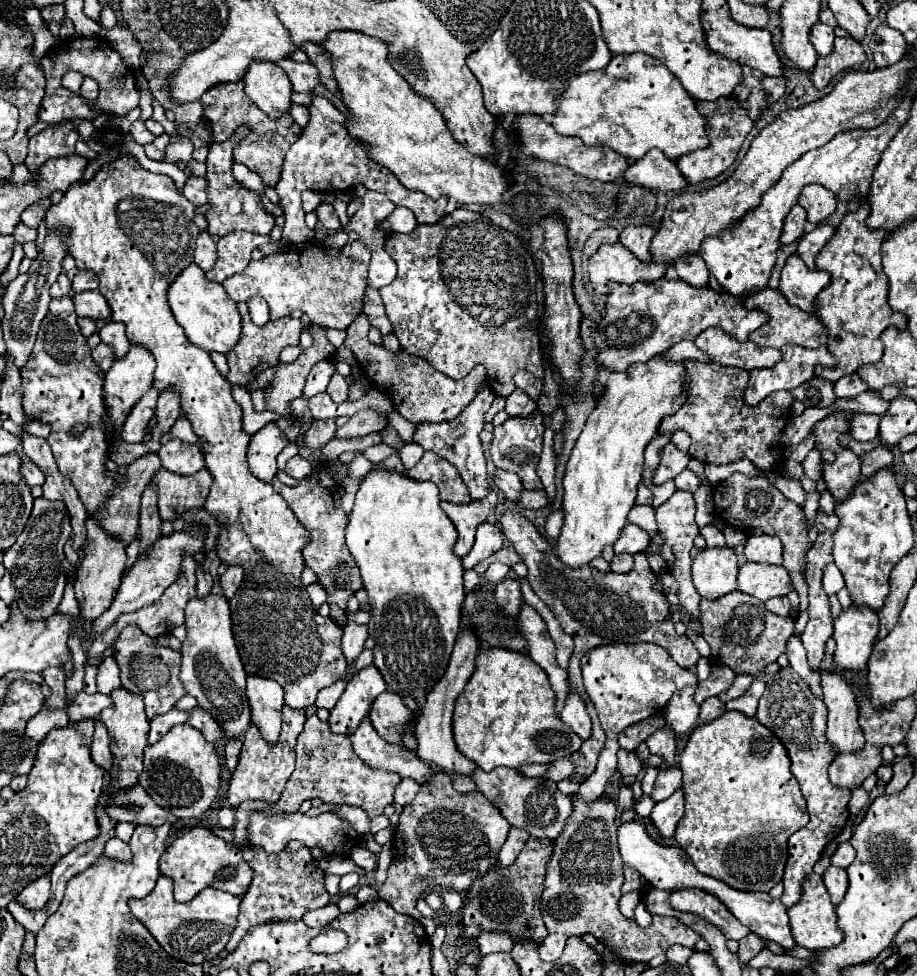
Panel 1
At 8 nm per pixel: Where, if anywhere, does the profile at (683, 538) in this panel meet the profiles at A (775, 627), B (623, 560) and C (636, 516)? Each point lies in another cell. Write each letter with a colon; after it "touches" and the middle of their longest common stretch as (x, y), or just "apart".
A: touches (698, 609)
B: apart
C: touches (656, 521)

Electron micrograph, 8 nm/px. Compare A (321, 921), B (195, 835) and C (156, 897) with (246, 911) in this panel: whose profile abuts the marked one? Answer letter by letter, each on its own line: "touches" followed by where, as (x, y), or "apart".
A: touches (315, 908)
B: touches (249, 867)
C: touches (236, 921)

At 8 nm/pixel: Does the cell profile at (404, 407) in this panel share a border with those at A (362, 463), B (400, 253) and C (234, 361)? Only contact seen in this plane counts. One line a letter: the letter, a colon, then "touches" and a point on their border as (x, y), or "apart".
A: apart
B: touches (442, 371)
C: apart

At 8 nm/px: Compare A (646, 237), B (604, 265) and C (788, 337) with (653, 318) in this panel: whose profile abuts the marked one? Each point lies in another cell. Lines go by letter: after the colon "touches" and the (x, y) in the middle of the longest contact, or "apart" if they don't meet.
A: apart
B: touches (630, 283)
C: touches (755, 309)

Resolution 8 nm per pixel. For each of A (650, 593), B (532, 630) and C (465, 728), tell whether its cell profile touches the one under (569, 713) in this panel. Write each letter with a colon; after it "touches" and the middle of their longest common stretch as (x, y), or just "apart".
A: touches (586, 710)
B: touches (564, 699)
C: touches (569, 727)

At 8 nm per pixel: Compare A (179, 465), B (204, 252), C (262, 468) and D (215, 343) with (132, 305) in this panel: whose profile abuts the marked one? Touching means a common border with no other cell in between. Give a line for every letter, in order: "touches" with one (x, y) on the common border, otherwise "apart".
A: touches (203, 457)
B: touches (194, 247)
C: touches (248, 465)
D: touches (175, 318)

